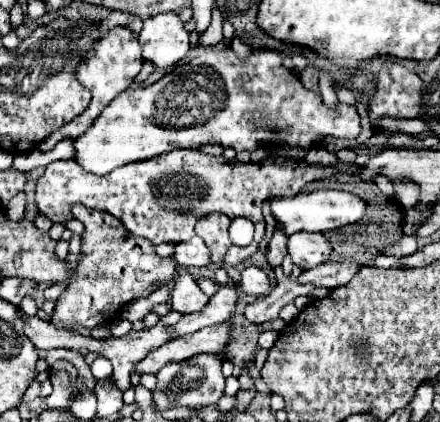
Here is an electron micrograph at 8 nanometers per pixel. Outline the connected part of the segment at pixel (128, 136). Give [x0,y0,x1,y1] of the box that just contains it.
[74,47,360,175]

